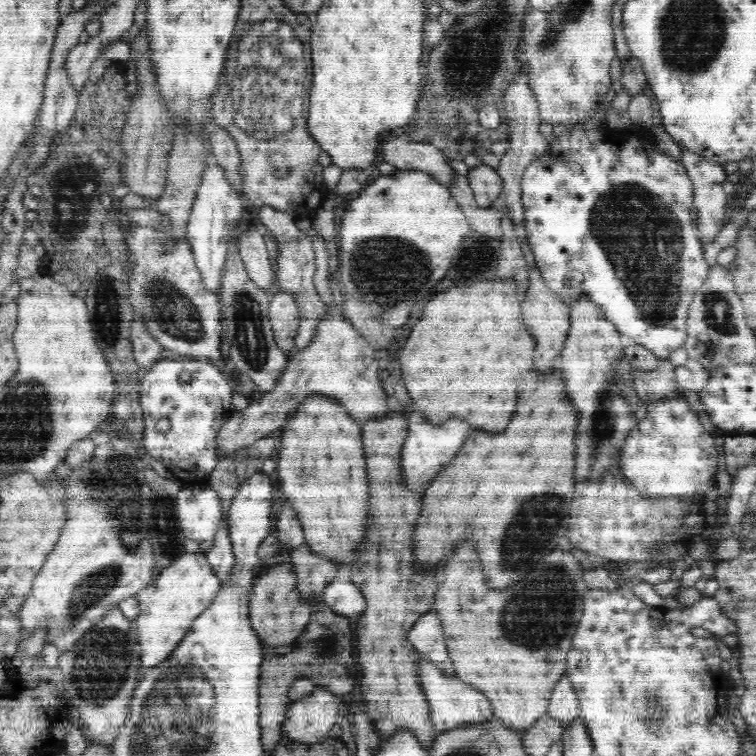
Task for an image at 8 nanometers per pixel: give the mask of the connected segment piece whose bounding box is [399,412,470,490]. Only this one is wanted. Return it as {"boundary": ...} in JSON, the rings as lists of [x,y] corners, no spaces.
{"boundary":[[[411,412],[408,426],[410,428],[408,428],[406,440],[402,446],[399,466],[402,467],[404,478],[408,480],[408,486],[412,490],[426,490],[432,478],[442,470],[442,466],[446,466],[456,456],[456,452],[462,448],[464,440],[470,434],[470,424],[466,424],[464,420],[446,420],[446,424],[432,426],[424,420],[420,412]]]}

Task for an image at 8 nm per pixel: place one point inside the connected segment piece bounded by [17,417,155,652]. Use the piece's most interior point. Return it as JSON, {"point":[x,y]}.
{"point":[101,558]}

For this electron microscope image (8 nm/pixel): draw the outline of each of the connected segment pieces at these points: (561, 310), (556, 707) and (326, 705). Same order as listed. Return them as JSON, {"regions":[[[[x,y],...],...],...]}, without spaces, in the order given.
{"regions":[[[[535,265],[529,267],[529,287],[522,302],[522,316],[524,316],[524,324],[528,326],[528,332],[532,334],[536,340],[536,348],[534,348],[534,366],[540,372],[546,372],[550,368],[554,368],[554,358],[558,364],[559,356],[564,349],[564,345],[571,327],[569,321],[569,306],[558,298],[546,286],[546,281],[542,278],[538,267]]],[[[566,674],[558,680],[549,698],[547,714],[562,723],[562,726],[569,725],[579,715],[579,702],[571,681]]],[[[316,688],[308,697],[291,702],[281,728],[281,736],[316,744],[337,723],[340,699],[324,688]]]]}

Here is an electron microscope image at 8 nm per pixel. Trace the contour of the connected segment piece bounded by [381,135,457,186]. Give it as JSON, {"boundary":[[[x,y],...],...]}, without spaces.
{"boundary":[[[396,135],[386,138],[381,145],[381,160],[403,171],[424,171],[438,182],[452,186],[457,176],[456,171],[448,165],[448,155],[432,143],[404,140]]]}

